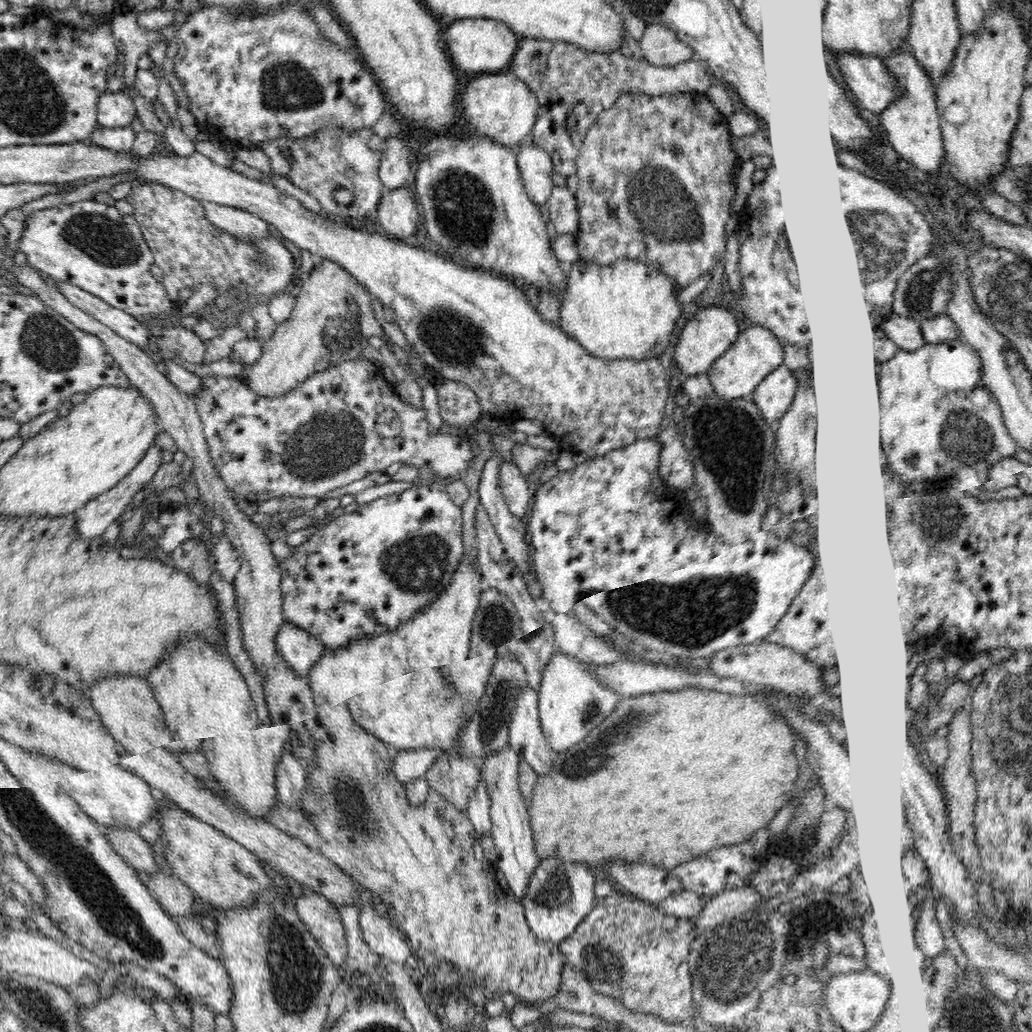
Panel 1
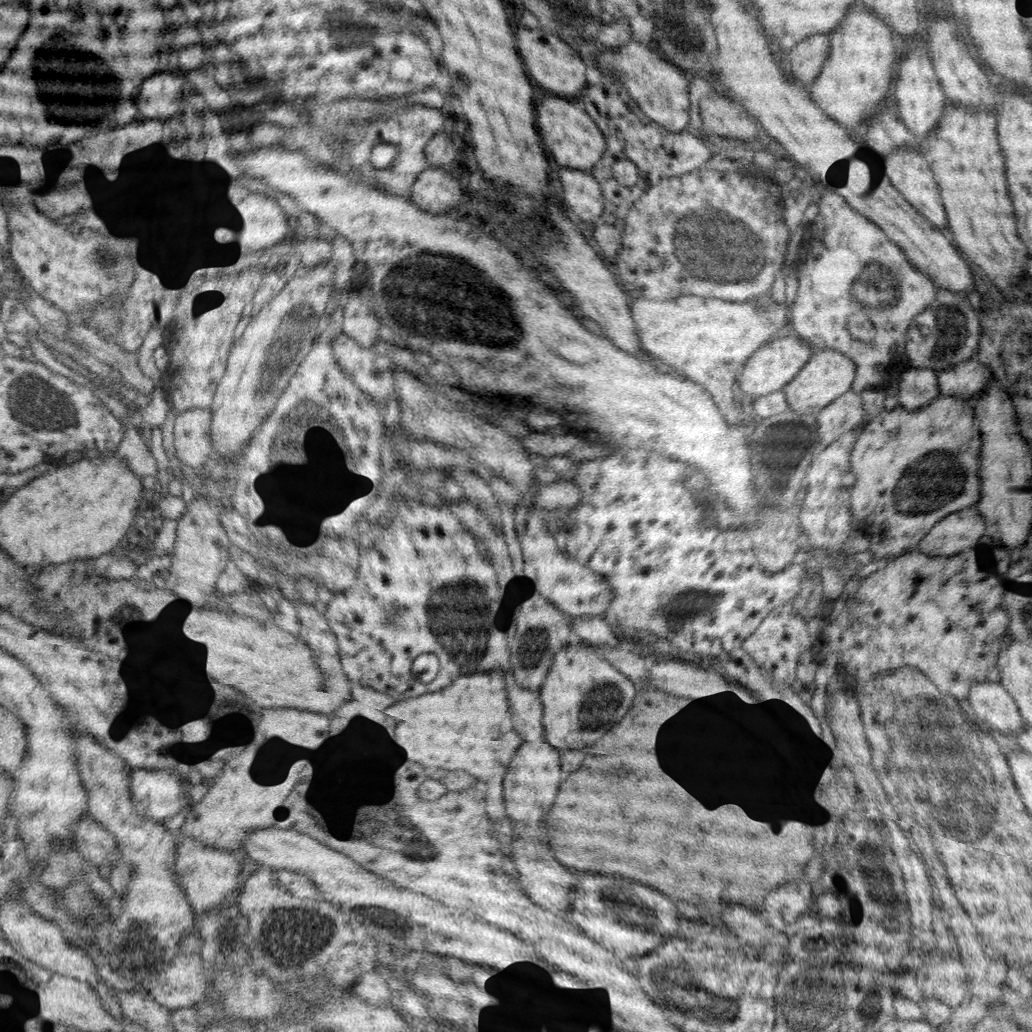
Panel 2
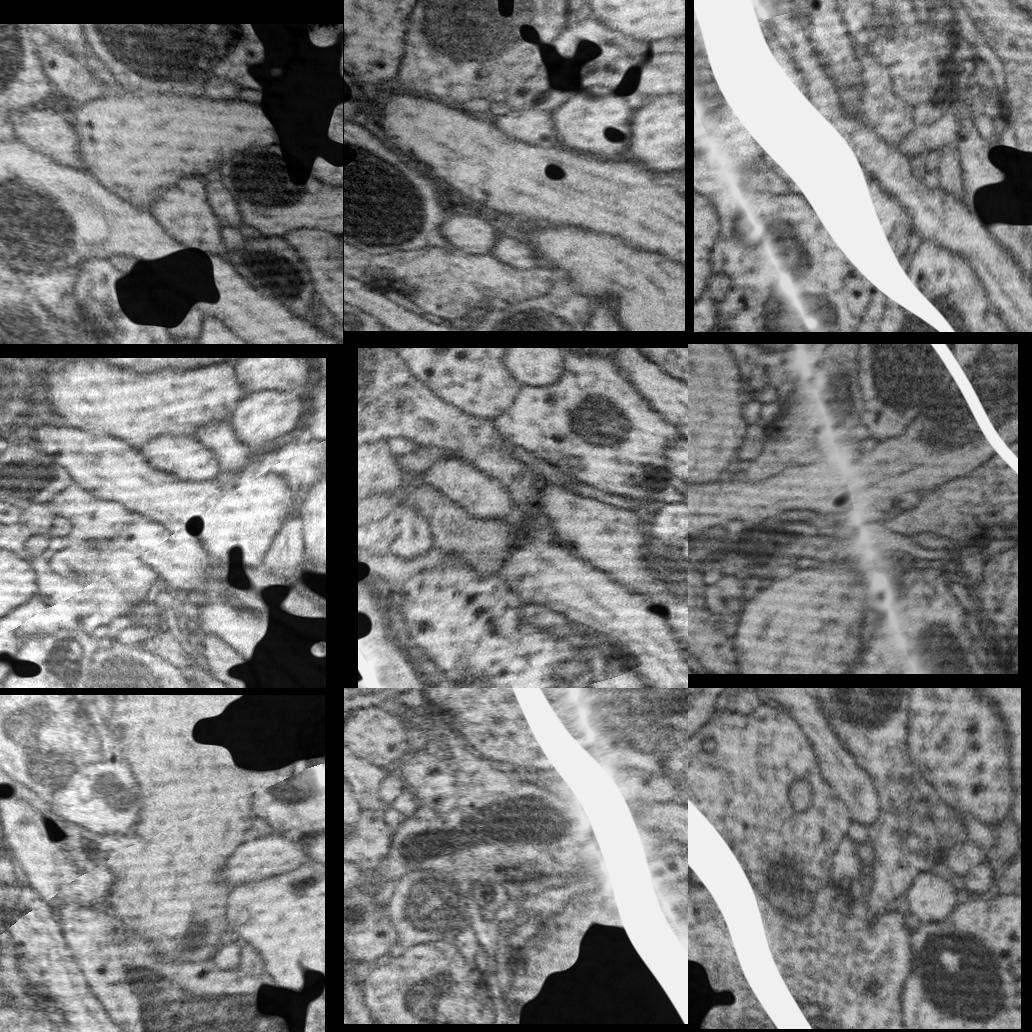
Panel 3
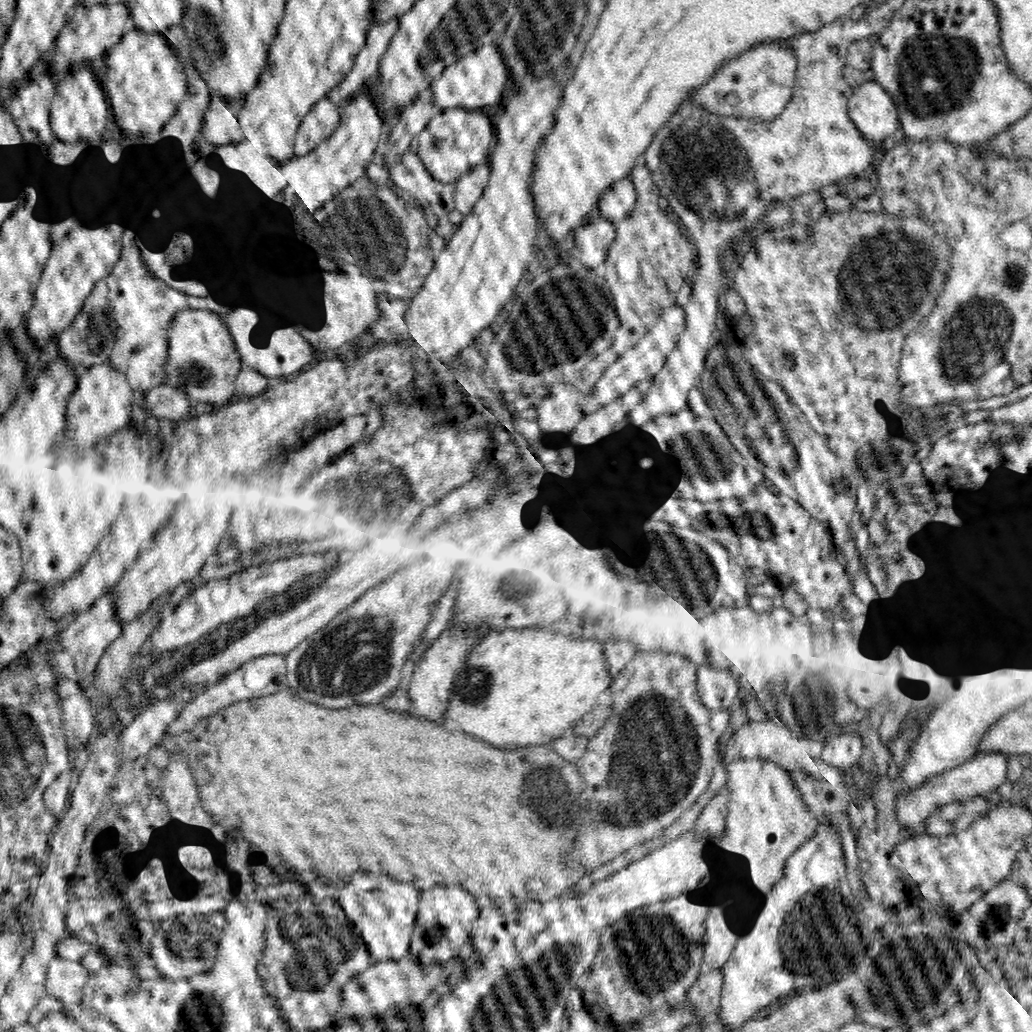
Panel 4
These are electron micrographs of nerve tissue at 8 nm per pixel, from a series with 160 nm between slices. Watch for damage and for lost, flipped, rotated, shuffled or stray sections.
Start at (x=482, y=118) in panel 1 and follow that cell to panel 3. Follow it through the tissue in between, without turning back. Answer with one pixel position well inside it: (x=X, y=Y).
(x=593, y=122)

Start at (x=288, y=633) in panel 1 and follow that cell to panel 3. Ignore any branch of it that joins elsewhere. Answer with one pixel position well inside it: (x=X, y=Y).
(x=698, y=320)

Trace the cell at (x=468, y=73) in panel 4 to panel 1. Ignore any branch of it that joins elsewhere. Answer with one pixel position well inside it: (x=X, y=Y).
(x=477, y=44)

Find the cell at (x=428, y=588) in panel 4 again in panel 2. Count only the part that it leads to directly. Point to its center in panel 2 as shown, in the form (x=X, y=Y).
(x=582, y=699)

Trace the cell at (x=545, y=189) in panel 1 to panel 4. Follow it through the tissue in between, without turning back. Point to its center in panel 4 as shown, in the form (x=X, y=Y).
(x=467, y=191)

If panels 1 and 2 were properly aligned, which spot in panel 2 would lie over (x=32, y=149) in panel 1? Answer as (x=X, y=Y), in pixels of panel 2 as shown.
(x=60, y=143)

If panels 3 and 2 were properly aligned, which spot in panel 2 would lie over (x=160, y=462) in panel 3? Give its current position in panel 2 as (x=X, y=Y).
(x=934, y=222)

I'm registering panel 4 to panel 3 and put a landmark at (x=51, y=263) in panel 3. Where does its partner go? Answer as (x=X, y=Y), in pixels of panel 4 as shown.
(x=859, y=916)

